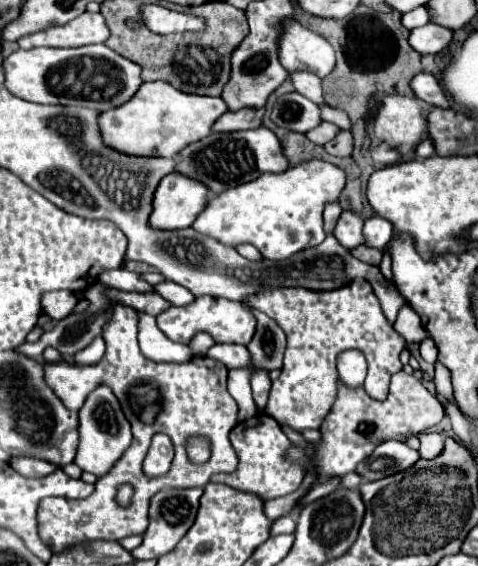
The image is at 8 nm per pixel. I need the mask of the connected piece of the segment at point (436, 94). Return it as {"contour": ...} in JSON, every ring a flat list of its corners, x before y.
{"contour":[[416,74,410,82,410,88,414,90,414,94,426,102,426,104,434,104,434,106,440,106,440,108,448,108,448,100,440,88,440,84,436,82,436,78,432,74]]}

